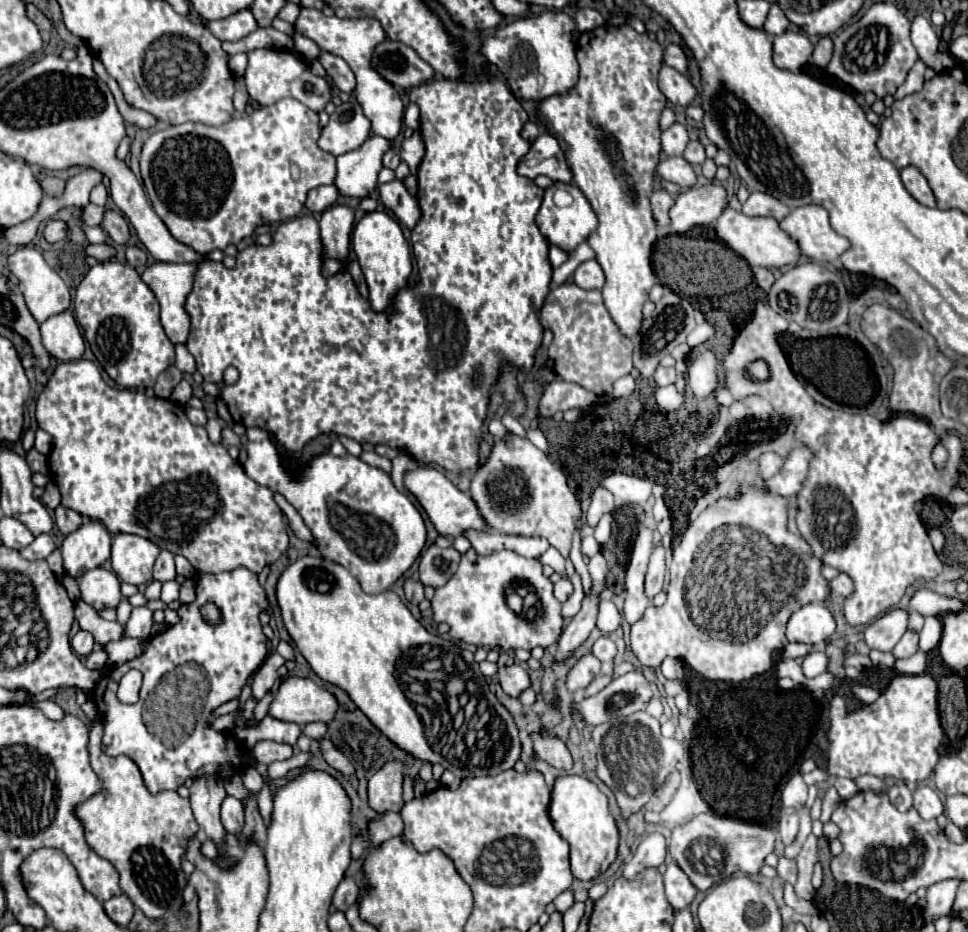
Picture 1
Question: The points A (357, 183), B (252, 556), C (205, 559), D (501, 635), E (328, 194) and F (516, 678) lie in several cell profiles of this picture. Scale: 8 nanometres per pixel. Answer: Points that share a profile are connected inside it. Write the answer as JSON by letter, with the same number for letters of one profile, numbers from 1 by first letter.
{"A":1,"B":2,"C":2,"D":3,"E":4,"F":5}

